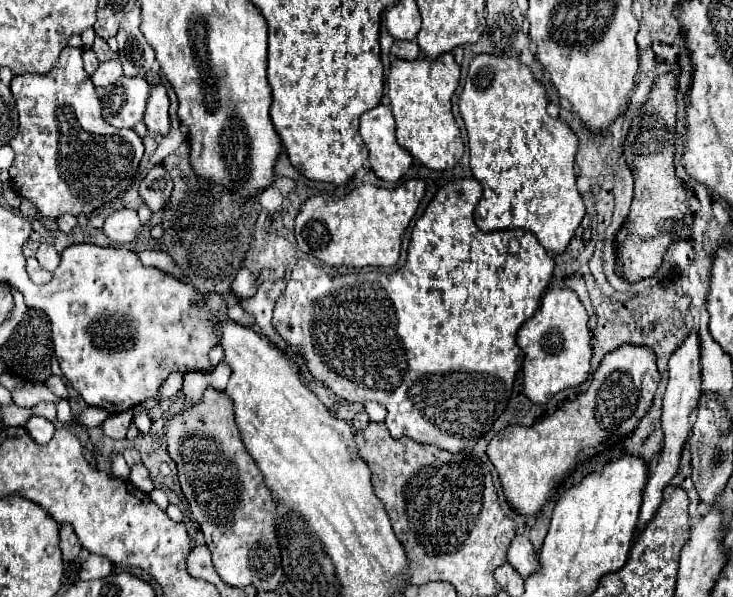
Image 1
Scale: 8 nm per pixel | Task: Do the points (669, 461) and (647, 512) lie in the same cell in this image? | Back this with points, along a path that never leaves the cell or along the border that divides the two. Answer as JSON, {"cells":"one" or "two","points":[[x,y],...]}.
{"cells":"one","points":[[653,487]]}

